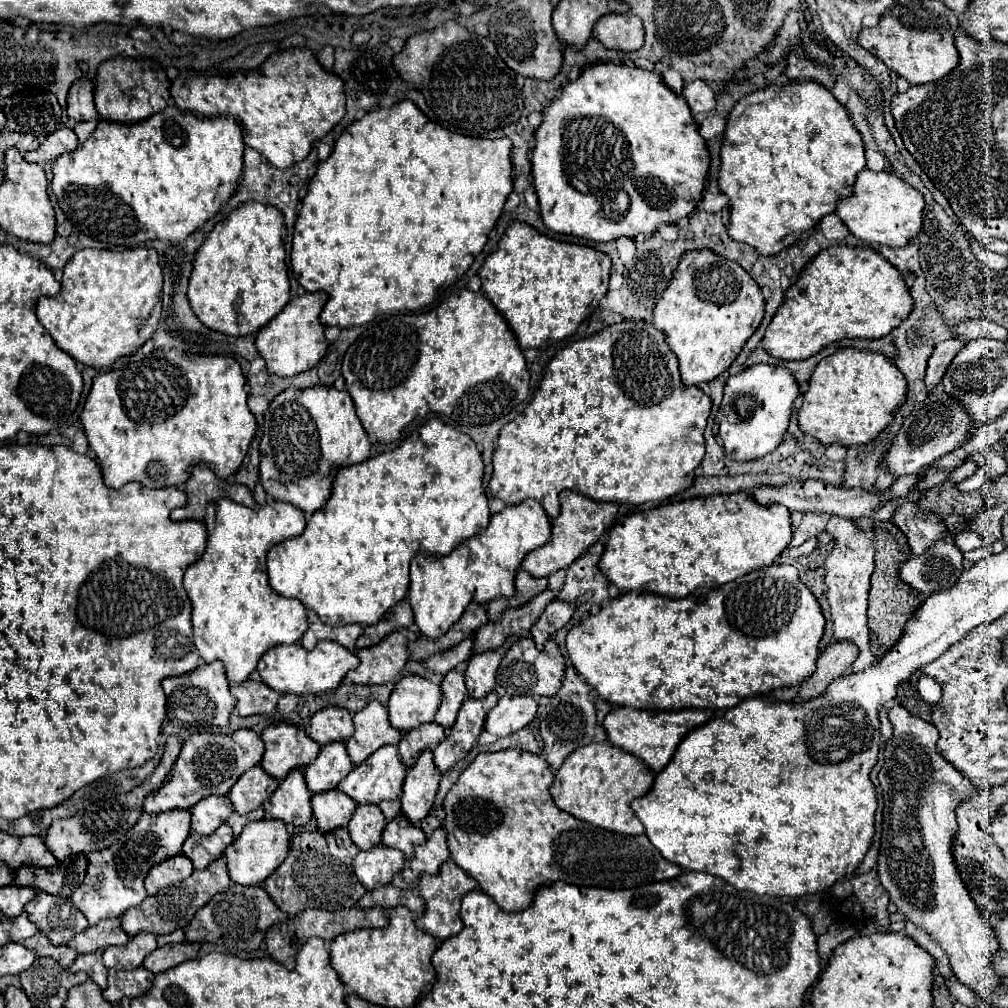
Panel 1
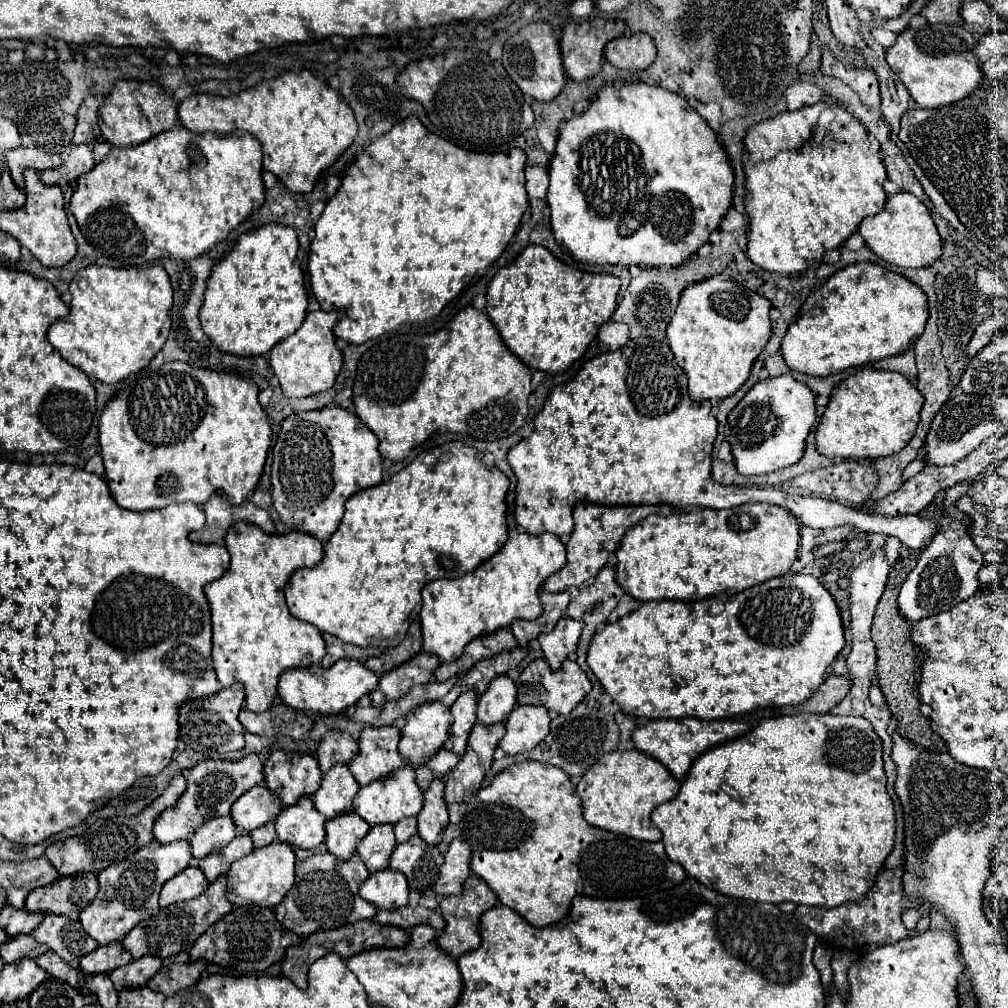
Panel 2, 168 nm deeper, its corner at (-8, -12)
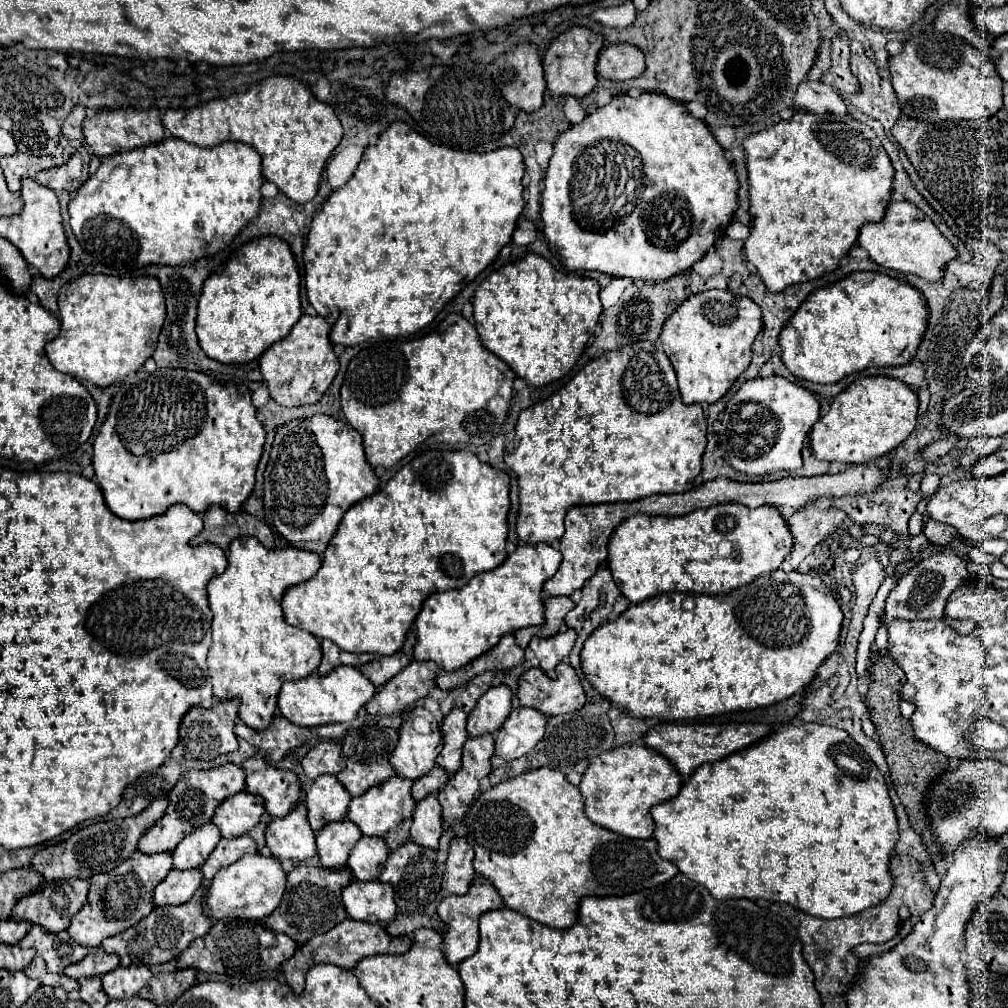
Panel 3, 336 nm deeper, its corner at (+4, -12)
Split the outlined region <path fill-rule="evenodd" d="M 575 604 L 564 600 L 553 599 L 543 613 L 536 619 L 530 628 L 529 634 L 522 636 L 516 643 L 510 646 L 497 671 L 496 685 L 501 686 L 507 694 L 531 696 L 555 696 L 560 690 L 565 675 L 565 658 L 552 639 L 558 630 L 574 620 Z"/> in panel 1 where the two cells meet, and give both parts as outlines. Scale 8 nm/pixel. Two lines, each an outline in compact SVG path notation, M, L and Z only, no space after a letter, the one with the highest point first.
M553 599L543 613L536 619L535 624L530 628L528 636L535 641L536 648L541 650L546 645L547 640L552 639L558 630L574 620L575 604L564 602L564 600Z
M522 636L510 646L497 671L496 685L501 686L507 694L531 696L555 696L560 690L565 675L565 658L553 639L547 640L546 645L538 650L532 637Z

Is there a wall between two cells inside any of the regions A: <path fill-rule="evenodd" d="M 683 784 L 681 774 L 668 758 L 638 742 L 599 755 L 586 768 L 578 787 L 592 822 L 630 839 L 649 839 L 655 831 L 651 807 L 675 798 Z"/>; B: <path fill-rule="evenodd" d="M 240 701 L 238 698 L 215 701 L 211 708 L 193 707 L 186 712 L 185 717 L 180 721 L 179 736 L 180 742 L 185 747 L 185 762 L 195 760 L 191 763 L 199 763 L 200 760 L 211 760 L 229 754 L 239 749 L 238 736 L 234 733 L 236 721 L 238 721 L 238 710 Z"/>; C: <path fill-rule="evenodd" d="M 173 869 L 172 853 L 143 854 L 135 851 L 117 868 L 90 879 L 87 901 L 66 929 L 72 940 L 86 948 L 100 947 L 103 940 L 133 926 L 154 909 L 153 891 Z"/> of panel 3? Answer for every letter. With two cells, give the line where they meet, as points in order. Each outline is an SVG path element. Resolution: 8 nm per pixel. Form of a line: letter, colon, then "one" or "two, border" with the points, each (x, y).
A: one
B: one
C: one

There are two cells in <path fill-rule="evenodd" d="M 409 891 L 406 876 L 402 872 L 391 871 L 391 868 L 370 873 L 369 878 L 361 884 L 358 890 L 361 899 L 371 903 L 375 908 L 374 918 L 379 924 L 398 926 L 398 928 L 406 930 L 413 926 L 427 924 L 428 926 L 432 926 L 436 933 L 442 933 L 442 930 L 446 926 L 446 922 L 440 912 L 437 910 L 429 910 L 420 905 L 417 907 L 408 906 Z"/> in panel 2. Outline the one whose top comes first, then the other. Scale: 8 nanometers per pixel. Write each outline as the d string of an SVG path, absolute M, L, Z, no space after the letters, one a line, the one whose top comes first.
M391 868L370 873L358 890L361 899L371 903L375 910L407 906L409 891L406 876Z
M420 905L417 907L404 906L394 909L375 910L374 918L379 924L398 926L398 928L410 929L413 926L427 924L435 929L436 933L442 933L446 926L445 919L437 910L429 910Z

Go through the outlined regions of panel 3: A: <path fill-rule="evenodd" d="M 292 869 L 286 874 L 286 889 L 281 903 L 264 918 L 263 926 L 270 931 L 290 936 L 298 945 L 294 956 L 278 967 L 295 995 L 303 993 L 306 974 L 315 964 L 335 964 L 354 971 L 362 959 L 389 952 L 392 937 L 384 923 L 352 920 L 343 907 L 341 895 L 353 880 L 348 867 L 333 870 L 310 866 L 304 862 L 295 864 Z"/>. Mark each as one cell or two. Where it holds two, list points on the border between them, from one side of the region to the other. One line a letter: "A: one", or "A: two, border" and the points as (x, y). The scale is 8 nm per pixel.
A: two, border (349, 918), (343, 919), (328, 931), (313, 935), (298, 945)

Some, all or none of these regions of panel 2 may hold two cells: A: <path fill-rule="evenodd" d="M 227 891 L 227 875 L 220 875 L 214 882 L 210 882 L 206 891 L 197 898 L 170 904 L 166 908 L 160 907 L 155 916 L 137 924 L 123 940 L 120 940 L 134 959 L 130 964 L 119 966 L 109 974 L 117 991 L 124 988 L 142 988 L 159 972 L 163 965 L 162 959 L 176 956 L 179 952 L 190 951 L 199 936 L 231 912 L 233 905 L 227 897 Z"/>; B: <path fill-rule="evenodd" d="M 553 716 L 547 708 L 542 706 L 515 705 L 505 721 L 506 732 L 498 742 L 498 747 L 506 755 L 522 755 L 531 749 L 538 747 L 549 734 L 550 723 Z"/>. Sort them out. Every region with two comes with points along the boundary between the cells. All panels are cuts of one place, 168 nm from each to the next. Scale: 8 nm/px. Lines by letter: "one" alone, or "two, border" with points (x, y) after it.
A: two, border (134, 959), (148, 954), (156, 955), (161, 959)
B: one

